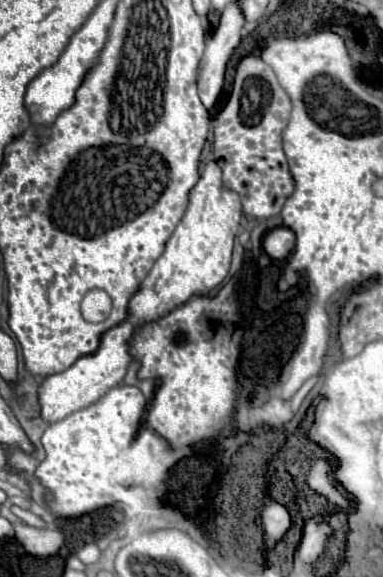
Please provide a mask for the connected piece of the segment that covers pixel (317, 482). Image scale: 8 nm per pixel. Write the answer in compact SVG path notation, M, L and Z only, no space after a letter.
M317 459L313 463L309 477L307 477L307 485L311 489L315 489L319 495L331 499L341 509L351 507L351 505L347 505L347 497L343 497L343 493L339 493L339 489L335 489L335 481L331 481L331 465L327 465L327 459Z

